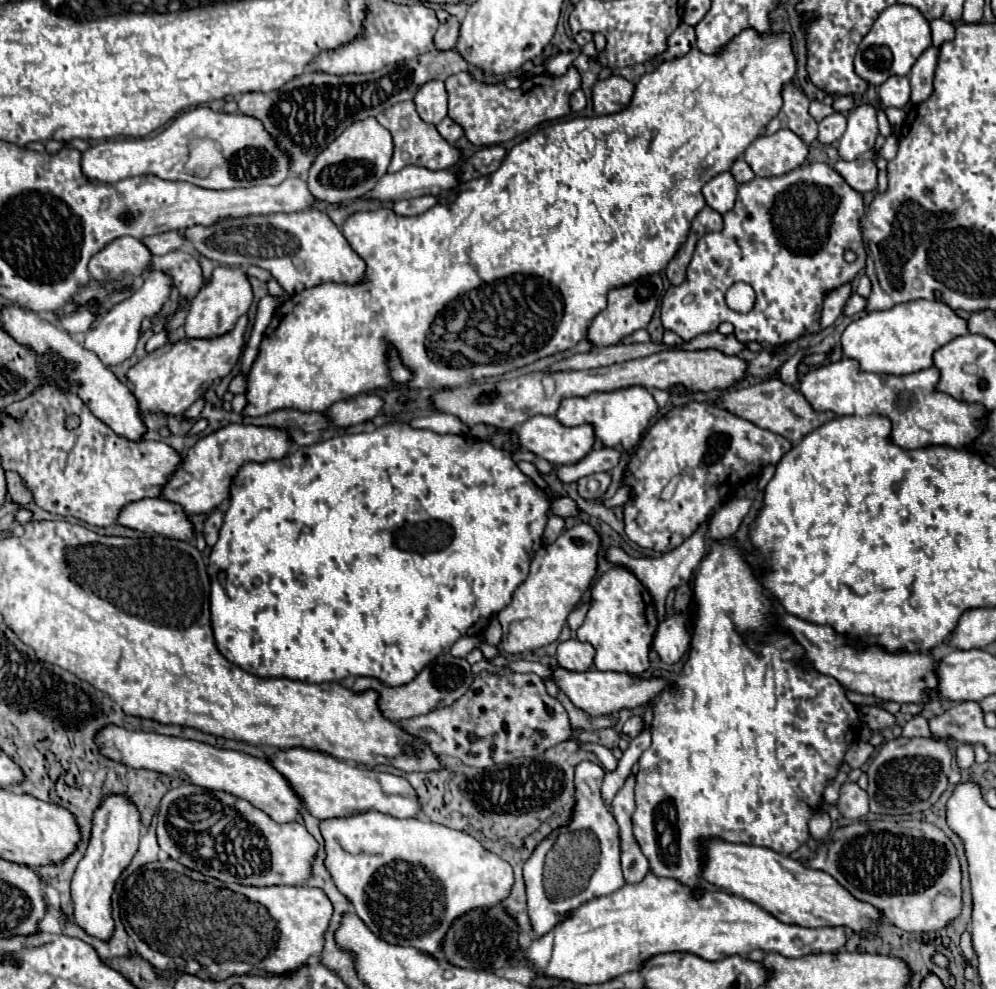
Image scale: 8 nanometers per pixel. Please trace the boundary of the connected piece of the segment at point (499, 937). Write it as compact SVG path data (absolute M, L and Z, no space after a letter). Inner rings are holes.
M496 904L492 908L474 908L458 916L450 924L446 936L440 942L440 950L444 958L454 966L472 970L498 970L512 964L514 954L520 948L518 934L520 934L518 922L504 910L502 904Z

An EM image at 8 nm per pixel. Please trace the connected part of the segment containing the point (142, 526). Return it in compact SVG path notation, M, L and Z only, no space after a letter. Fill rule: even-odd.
M156 498L156 500L140 500L136 504L128 504L124 512L120 512L122 526L134 528L140 532L156 532L166 538L176 540L194 540L194 526L180 504Z

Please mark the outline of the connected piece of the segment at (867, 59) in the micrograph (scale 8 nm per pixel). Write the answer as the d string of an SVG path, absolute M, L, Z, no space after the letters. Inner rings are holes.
M892 4L876 18L870 32L862 38L856 58L854 58L854 70L856 74L866 80L870 86L880 86L888 76L906 76L918 56L932 46L932 34L928 20L908 4Z

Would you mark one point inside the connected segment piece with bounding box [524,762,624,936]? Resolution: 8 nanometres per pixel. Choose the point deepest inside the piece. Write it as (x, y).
(581, 862)

